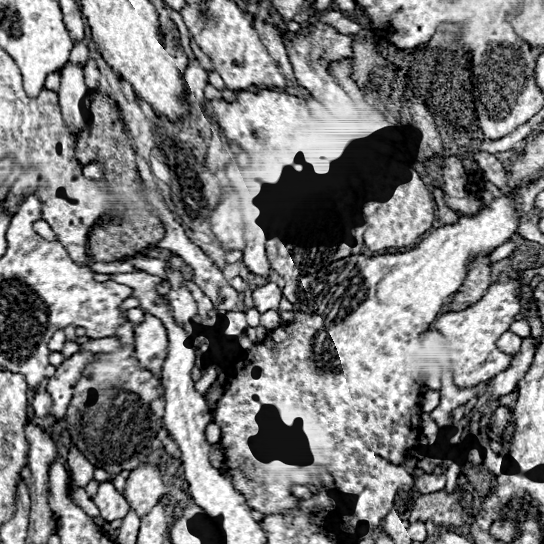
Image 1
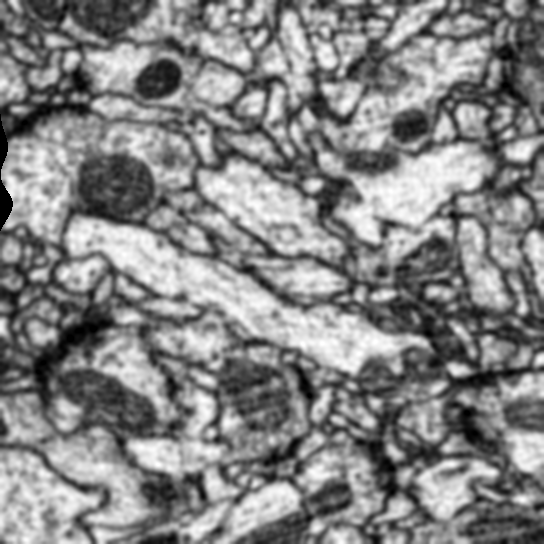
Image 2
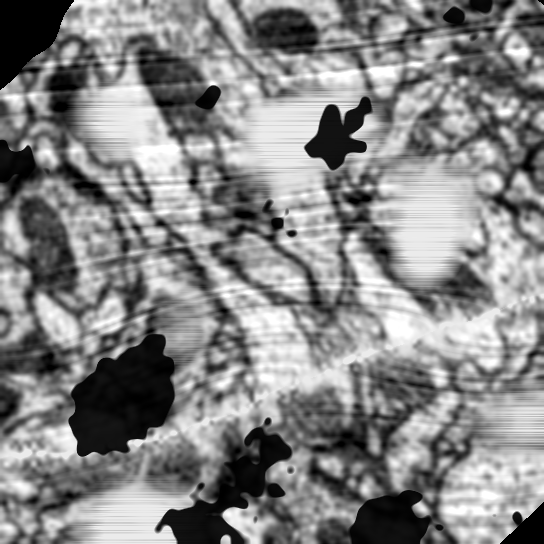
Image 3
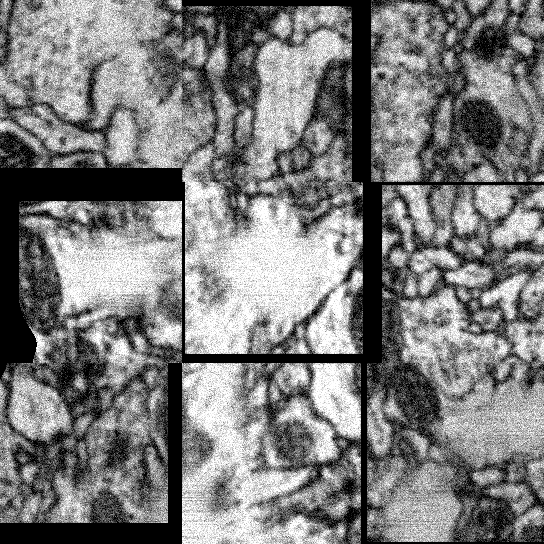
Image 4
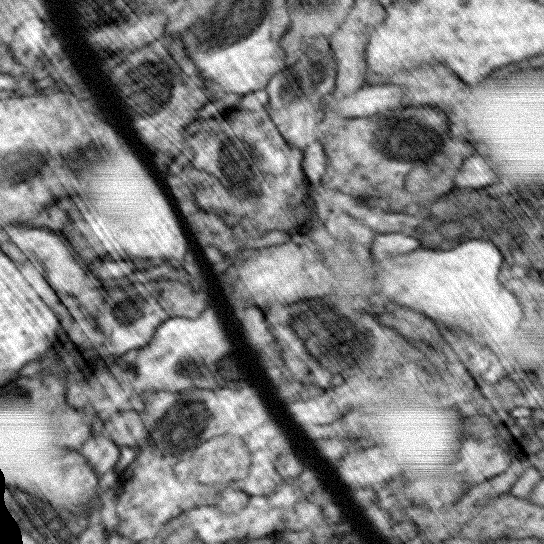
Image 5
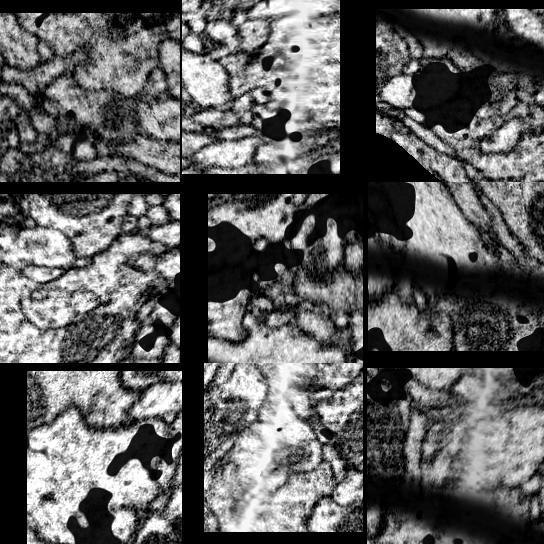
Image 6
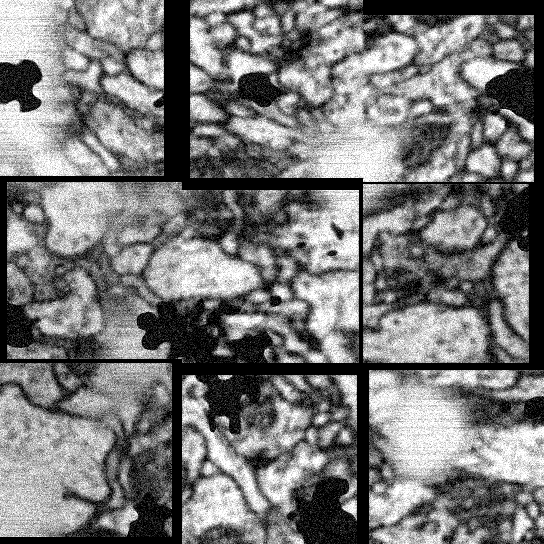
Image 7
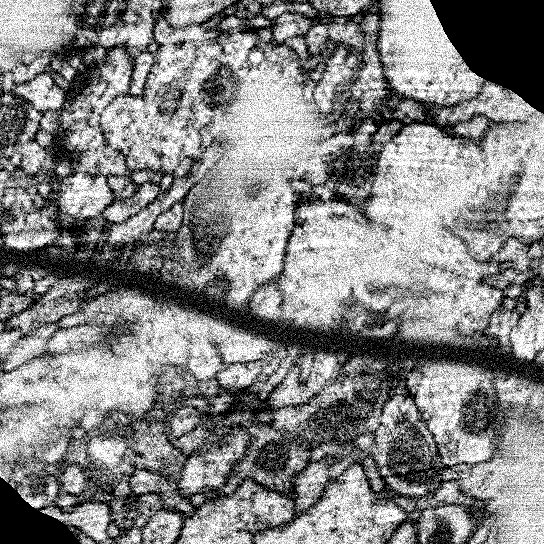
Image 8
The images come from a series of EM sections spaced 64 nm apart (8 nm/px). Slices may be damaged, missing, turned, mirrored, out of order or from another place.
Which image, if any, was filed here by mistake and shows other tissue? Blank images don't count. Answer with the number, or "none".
1

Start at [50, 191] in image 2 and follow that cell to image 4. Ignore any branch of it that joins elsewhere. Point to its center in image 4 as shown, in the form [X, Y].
[388, 97]

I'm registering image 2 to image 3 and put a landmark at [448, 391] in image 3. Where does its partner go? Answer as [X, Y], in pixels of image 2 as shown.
[465, 228]

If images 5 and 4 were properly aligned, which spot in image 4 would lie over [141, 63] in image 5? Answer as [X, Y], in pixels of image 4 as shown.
[47, 360]

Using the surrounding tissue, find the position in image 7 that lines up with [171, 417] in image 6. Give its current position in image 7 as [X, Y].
[108, 424]

